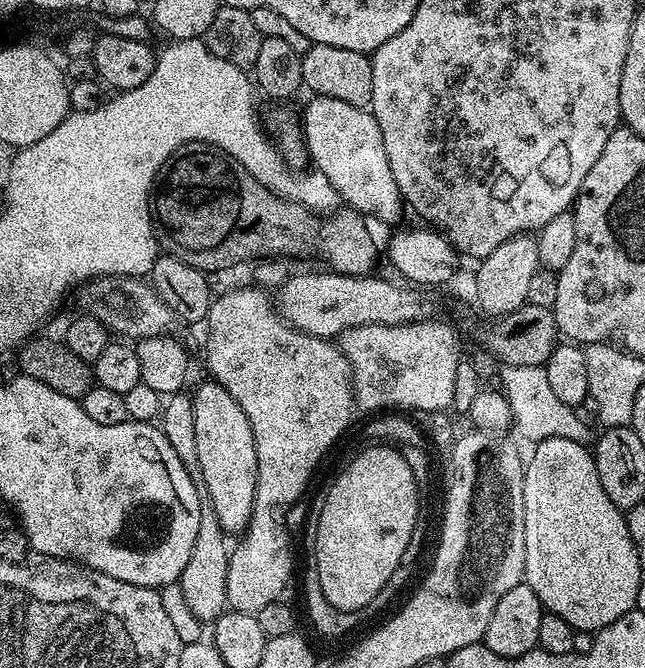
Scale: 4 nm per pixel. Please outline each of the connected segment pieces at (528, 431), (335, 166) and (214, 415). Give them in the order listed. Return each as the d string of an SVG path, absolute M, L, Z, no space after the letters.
M503 365L500 371L504 384L502 390L510 402L513 427L524 439L530 441L530 444L540 443L548 437L567 438L583 444L591 441L587 424L575 413L577 411L571 405L559 401L555 396L542 366Z
M313 95L311 99L304 108L304 116L302 112L302 127L308 159L315 171L323 174L352 211L365 218L373 216L384 224L394 223L406 212L406 205L400 197L398 182L394 182L394 173L390 171L382 130L378 130L378 122L371 111L350 106L350 102L338 102L338 98Z
M211 378L205 381L205 384L197 386L196 392L191 393L198 461L210 506L214 508L218 522L225 533L240 534L248 527L252 517L258 482L258 450L254 446L254 430L250 430L250 418L246 418L246 410L234 402L230 390Z

